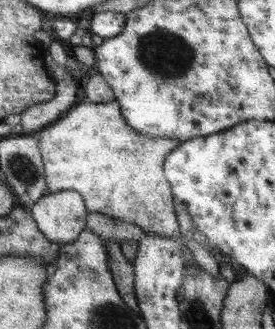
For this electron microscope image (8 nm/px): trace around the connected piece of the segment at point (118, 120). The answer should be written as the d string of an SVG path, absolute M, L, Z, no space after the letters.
M115 99L104 103L85 102L73 105L63 117L37 134L43 151L44 173L47 175L48 192L74 190L84 197L89 212L106 214L140 226L164 237L175 237L184 247L185 268L197 263L186 242L180 236L179 223L173 210L172 187L165 178L164 158L175 148L176 142L169 138L145 138L124 118L120 103Z

